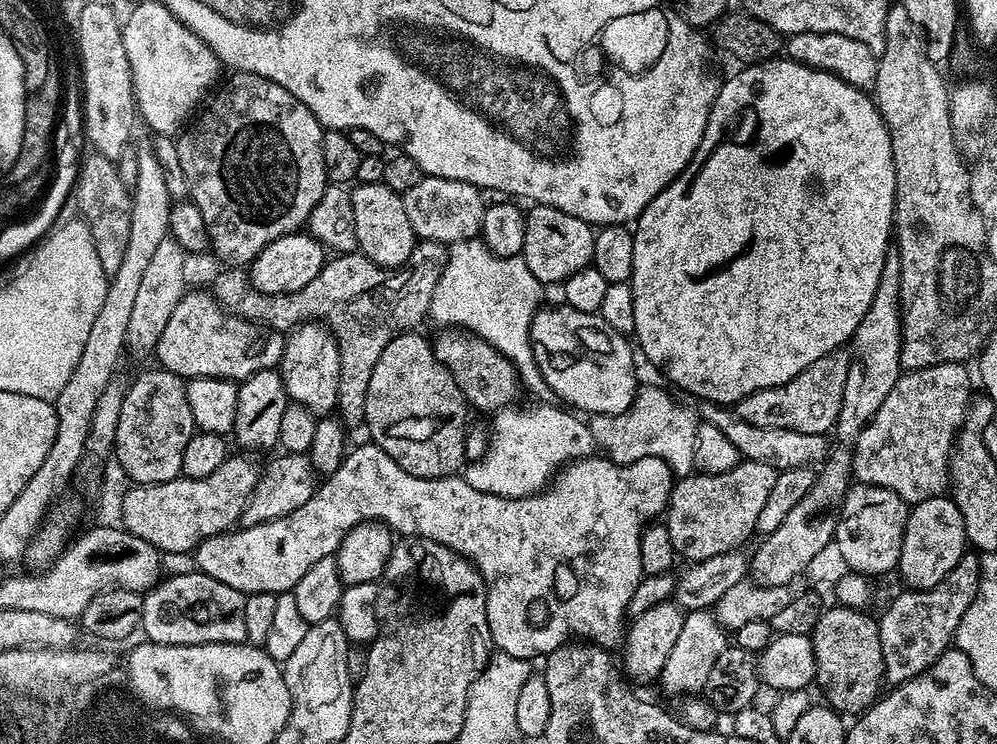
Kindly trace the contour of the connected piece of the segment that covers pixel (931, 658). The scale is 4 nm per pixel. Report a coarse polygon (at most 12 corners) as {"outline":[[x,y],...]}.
{"outline":[[965,551],[945,583],[879,613],[884,679],[904,684],[948,651],[980,592]]}

